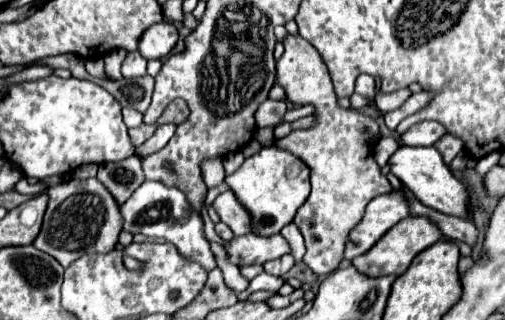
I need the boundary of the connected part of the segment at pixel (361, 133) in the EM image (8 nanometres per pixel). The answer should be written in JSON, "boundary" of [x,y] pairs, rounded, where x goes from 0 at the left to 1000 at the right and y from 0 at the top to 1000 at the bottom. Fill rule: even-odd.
{"boundary":[[[568,106],[560,144],[564,163],[549,194],[549,256],[564,275],[568,313],[596,331],[616,325],[624,338],[624,388],[600,406],[580,406],[545,450],[580,475],[616,525],[616,606],[588,656],[580,694],[604,744],[608,788],[600,819],[624,856],[655,856],[671,838],[691,725],[715,694],[723,644],[743,613],[774,600],[778,581],[766,550],[754,544],[739,488],[739,438],[754,431],[747,375],[711,344],[683,344],[667,325],[651,225],[644,225],[636,175],[628,175],[628,156],[608,125],[592,106]]]}

